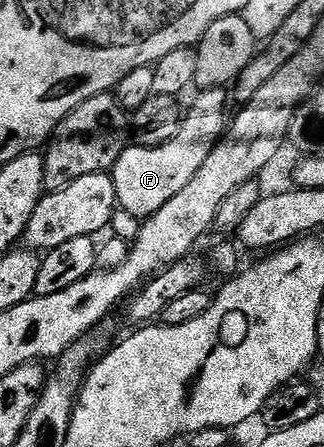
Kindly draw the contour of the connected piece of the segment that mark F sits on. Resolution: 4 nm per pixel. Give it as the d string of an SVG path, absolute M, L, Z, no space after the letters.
M205 89L200 94L194 101L193 108L184 112L181 127L171 141L158 147L126 146L125 152L118 157L111 169L120 210L134 215L137 221L163 209L163 205L167 205L175 193L190 183L195 173L199 173L203 161L207 161L207 153L215 149L227 130L225 106L228 105L230 96L221 89Z

